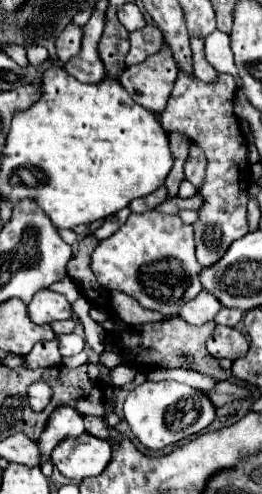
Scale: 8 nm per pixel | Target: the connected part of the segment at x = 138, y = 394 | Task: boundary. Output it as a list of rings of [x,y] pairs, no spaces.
[[[146,381],[134,387],[128,399],[124,401],[124,415],[134,437],[146,449],[152,451],[158,451],[166,445],[178,443],[190,435],[200,433],[216,417],[214,405],[208,401],[208,397],[202,391],[176,381],[160,381],[160,383]]]

